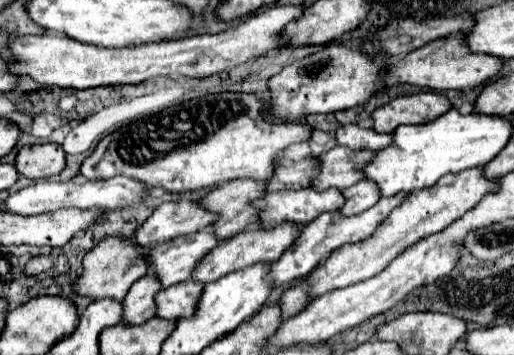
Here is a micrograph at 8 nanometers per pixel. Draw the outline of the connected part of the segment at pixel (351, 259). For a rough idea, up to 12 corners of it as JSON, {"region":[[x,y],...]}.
{"region":[[482,168],[410,192],[280,298],[284,320],[312,296],[376,276],[444,230],[496,184]]}

